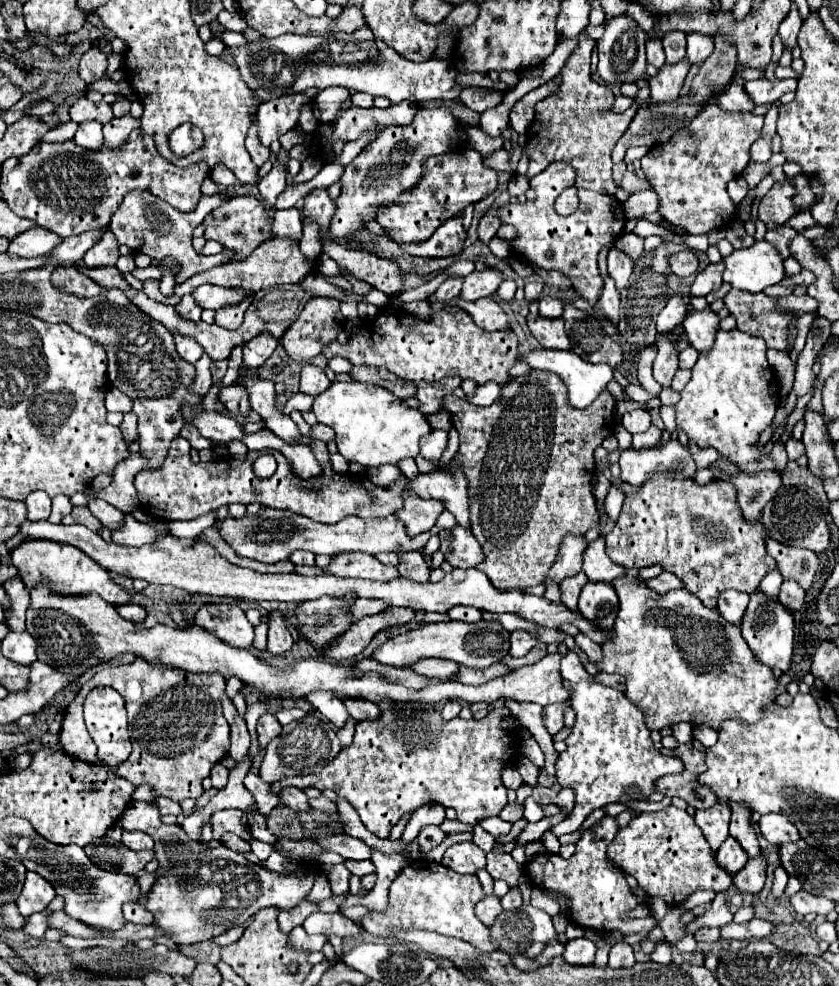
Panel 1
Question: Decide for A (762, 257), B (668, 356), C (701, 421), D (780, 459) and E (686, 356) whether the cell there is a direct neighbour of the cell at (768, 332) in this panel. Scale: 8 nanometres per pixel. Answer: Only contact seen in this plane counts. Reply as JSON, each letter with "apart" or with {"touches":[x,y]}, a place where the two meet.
{"A":{"touches":[745,290]},"B":"apart","C":{"touches":[753,336]},"D":"apart","E":"apart"}

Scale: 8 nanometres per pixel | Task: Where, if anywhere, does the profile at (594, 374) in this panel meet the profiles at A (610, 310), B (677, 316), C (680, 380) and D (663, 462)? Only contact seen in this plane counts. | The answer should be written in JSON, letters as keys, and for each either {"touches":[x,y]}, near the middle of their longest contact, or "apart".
{"A":"apart","B":"apart","C":"apart","D":"apart"}

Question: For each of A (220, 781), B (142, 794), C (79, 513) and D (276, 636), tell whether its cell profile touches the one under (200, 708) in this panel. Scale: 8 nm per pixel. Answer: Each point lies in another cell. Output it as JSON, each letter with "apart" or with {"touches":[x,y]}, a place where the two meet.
{"A":{"touches":[212,768]},"B":{"touches":[150,786]},"C":"apart","D":"apart"}

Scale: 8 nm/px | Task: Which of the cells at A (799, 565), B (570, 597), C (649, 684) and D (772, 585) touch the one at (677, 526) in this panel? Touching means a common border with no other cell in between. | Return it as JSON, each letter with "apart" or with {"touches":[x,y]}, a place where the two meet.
{"A":{"touches":[768,551]},"B":"apart","C":{"touches":[698,598]},"D":{"touches":[764,576]}}

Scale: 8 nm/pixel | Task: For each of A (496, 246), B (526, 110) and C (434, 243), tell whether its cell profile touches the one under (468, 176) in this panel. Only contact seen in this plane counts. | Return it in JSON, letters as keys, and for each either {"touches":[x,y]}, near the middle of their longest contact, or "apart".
{"A":"apart","B":"apart","C":{"touches":[431,234]}}

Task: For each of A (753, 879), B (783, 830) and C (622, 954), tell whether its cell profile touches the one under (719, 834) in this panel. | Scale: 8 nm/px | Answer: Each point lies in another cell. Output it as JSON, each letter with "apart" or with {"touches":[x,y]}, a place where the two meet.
{"A":"apart","B":"apart","C":"apart"}

